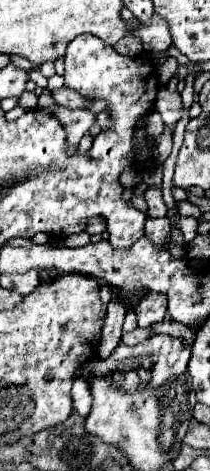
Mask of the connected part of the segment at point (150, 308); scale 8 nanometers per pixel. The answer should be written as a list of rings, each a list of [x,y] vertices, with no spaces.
[[[147,292],[135,306],[135,312],[137,312],[137,324],[143,328],[161,322],[167,314],[167,296],[159,292]]]

